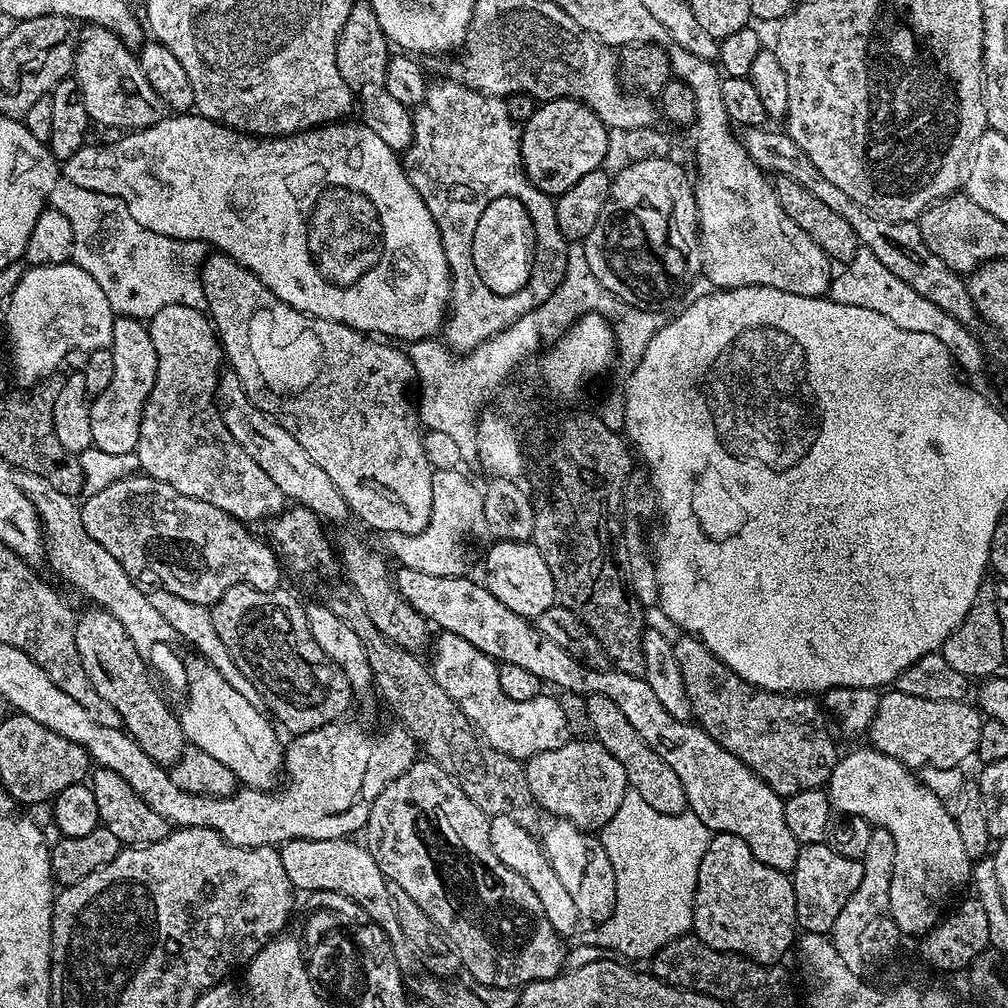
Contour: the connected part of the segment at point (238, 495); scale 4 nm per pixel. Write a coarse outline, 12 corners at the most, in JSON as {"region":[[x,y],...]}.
{"region":[[162,307],[139,471],[236,520],[286,508],[214,399],[207,315]]}

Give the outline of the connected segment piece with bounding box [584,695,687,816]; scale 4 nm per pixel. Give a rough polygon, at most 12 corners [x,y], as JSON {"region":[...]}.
{"region":[[604,696],[584,700],[627,787],[662,814],[687,807],[678,774]]}

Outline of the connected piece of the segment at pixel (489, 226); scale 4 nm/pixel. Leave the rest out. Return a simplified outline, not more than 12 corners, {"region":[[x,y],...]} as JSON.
{"region":[[500,196],[478,220],[472,267],[509,296],[528,270],[529,215]]}

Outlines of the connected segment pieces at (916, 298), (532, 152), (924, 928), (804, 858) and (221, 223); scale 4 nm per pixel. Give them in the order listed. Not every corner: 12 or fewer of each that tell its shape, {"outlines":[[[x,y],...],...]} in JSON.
{"outlines":[[[871,250],[832,285],[874,310],[946,345],[973,337]],[[579,100],[541,103],[520,162],[562,195],[603,165],[605,121]],[[871,746],[836,761],[837,813],[890,830],[890,915],[923,937],[972,880],[957,817]],[[803,845],[790,873],[797,925],[831,933],[861,861]],[[168,115],[62,168],[296,314],[441,331],[450,265],[360,122]]]}

